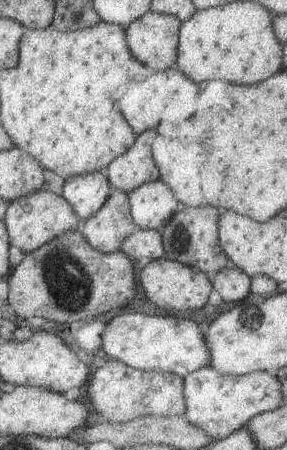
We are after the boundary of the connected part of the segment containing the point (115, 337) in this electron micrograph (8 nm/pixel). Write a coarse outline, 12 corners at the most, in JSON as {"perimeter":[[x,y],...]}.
{"perimeter":[[125,313],[105,358],[183,377],[209,363],[203,325]]}

